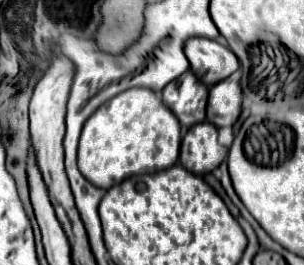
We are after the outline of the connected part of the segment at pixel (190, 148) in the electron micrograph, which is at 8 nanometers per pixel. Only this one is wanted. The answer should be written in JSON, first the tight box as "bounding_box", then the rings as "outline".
{"bounding_box":[180,121,228,175],"outline":[[[202,121],[184,135],[180,145],[180,163],[194,175],[214,171],[224,159],[228,149],[220,145],[218,131],[212,123]]]}

